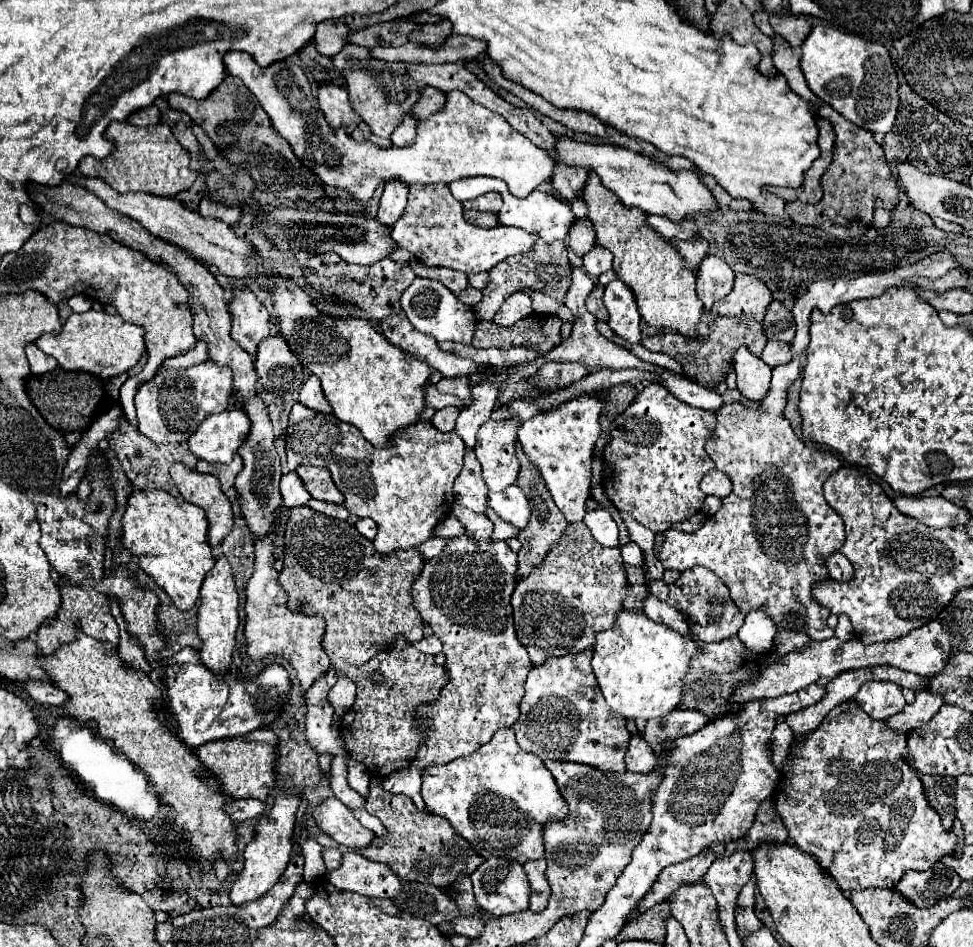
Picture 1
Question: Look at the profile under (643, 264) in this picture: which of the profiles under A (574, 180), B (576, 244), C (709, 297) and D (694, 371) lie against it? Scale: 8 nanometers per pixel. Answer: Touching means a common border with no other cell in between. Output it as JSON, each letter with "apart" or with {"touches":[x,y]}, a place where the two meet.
{"A":{"touches":[585,185]},"B":{"touches":[593,226]},"C":{"touches":[696,292]},"D":{"touches":[678,333]}}

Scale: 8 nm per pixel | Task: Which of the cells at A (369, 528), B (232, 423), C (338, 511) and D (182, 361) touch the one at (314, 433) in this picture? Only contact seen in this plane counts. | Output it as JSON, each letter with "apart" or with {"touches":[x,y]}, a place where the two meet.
{"A":{"touches":[374,521]},"B":"apart","C":{"touches":[346,508]},"D":"apart"}

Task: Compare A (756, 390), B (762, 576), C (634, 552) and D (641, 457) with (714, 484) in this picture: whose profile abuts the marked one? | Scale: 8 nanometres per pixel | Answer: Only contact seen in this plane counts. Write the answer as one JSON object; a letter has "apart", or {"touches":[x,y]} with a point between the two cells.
{"A":"apart","B":{"touches":[728,477]},"C":"apart","D":{"touches":[702,479]}}

